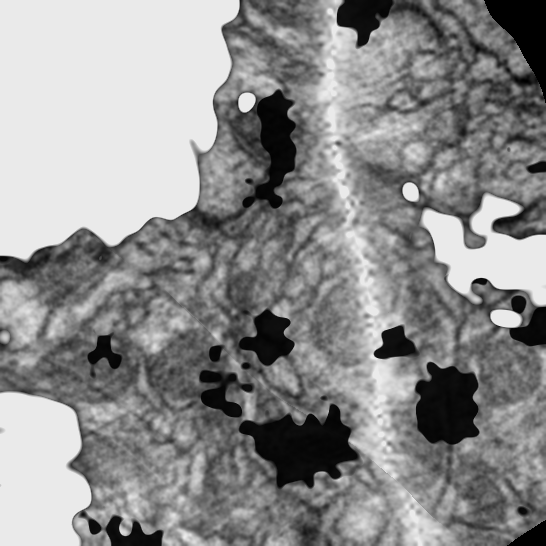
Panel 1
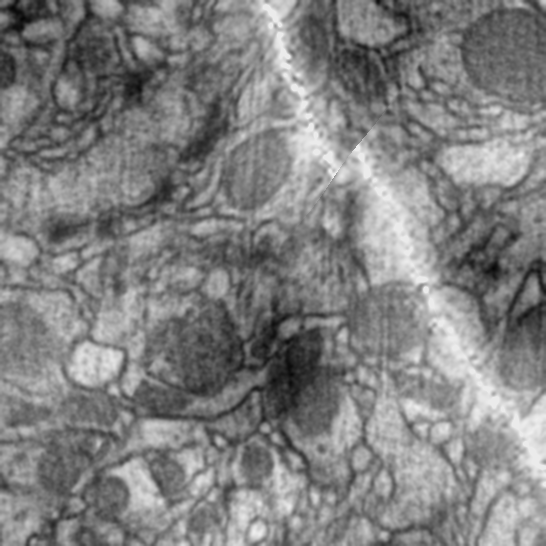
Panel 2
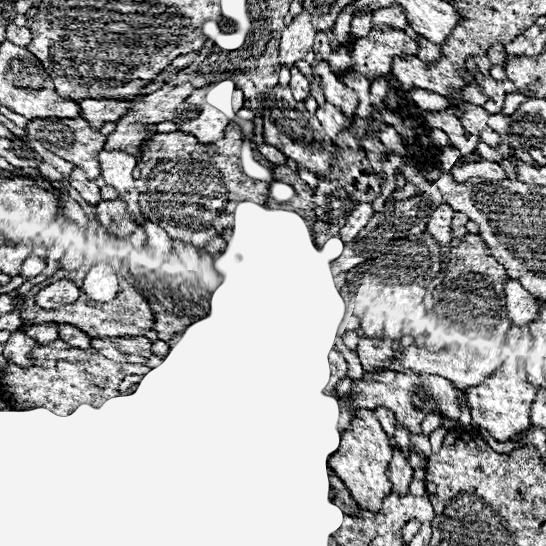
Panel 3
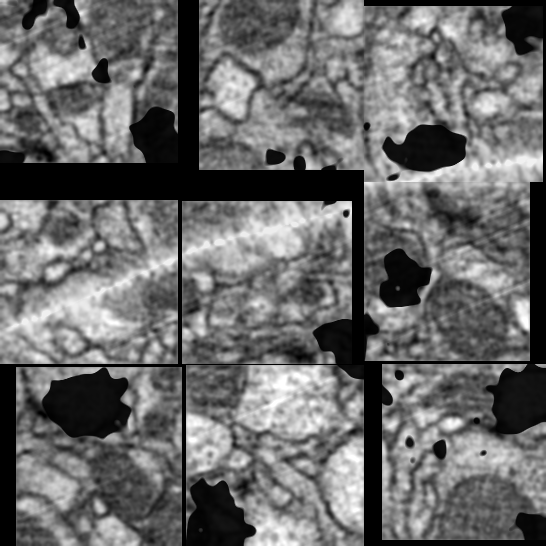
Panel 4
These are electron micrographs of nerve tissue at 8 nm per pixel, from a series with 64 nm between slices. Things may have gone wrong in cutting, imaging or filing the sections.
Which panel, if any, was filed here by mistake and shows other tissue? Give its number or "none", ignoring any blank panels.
none

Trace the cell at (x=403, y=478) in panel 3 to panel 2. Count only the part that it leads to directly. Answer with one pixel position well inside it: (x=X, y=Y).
(x=437, y=119)

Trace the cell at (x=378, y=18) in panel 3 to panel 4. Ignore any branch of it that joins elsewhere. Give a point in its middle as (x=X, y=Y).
(x=422, y=17)

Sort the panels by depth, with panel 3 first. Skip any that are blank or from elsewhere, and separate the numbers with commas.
3, 1, 4, 2

